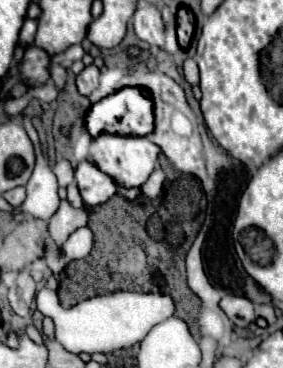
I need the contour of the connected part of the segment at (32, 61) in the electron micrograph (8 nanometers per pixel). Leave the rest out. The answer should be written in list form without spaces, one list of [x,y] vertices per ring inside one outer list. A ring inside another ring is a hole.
[[[30,46],[26,48],[24,52],[24,62],[22,62],[22,78],[28,80],[30,84],[44,84],[48,80],[48,72],[46,72],[46,66],[48,66],[48,54],[42,52],[40,48],[36,46]]]

